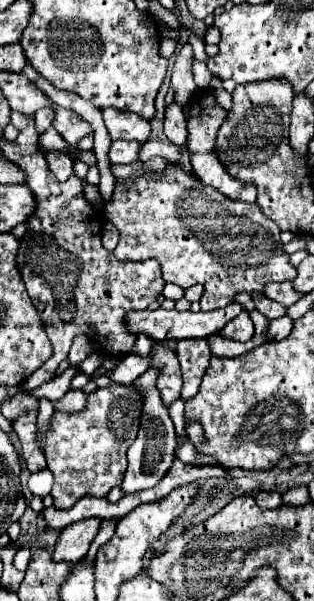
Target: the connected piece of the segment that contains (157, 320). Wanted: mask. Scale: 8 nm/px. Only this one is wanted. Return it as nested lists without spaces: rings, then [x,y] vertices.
[[[229,304],[221,310],[213,312],[177,312],[177,310],[129,310],[127,314],[127,328],[129,334],[145,334],[155,342],[171,342],[171,340],[185,340],[185,338],[207,338],[211,334],[217,334],[229,320],[233,320],[241,312],[241,304]]]

